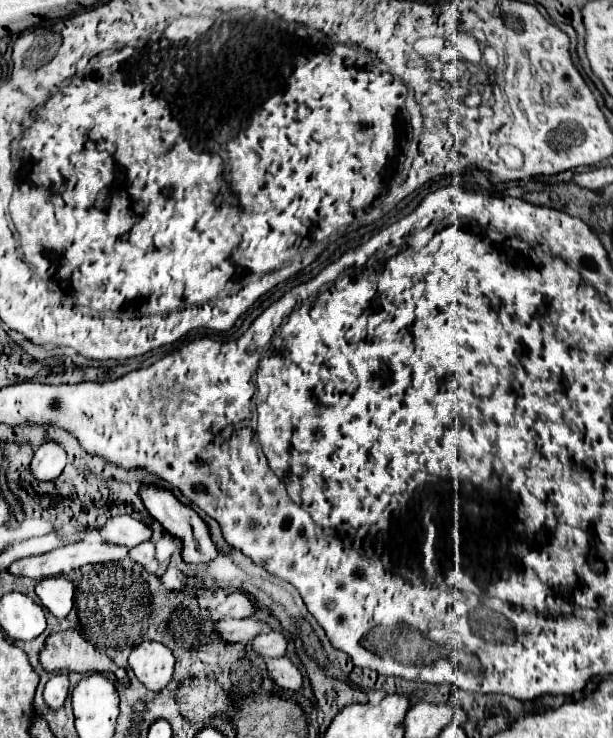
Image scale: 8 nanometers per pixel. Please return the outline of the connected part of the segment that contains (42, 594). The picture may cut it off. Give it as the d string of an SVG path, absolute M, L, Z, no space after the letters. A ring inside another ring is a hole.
M47 577L41 579L35 587L37 597L41 599L41 605L57 619L67 617L67 613L73 607L73 583L67 577Z

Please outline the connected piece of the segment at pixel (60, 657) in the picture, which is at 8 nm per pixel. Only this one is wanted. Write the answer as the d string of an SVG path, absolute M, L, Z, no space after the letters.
M77 629L55 633L47 639L41 653L41 665L45 671L75 671L75 673L115 673L121 683L127 683L125 669L117 667L105 653L99 653L87 643Z

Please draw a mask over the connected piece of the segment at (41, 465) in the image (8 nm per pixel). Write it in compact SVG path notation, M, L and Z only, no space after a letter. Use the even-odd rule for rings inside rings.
M47 439L47 441L35 451L35 457L33 457L33 461L31 461L31 473L33 473L33 477L39 479L39 481L51 481L51 479L55 479L57 475L61 475L65 463L67 463L67 453L65 453L65 449L63 449L59 443Z

